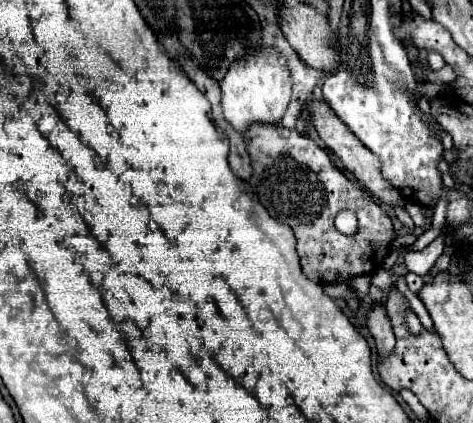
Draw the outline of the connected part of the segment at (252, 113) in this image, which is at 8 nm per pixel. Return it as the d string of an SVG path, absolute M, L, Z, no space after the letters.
M259 48L255 52L251 50L249 56L245 56L243 60L235 60L229 66L225 78L221 80L221 92L225 118L237 132L243 134L249 124L255 122L279 124L291 100L291 74L287 62L273 48Z

